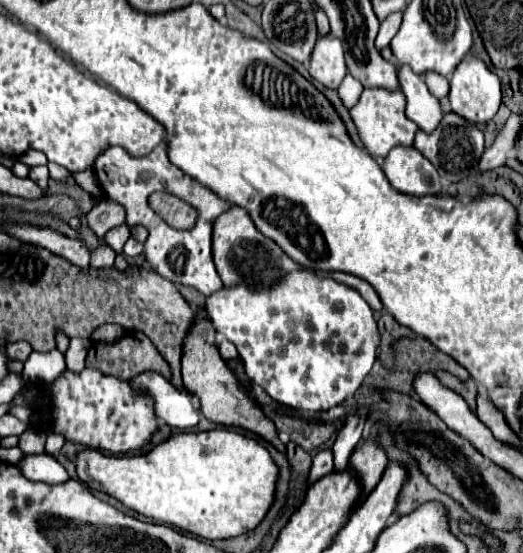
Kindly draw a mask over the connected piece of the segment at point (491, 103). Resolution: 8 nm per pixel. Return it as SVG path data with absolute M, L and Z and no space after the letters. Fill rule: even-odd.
M467 56L467 60L463 60L463 64L459 64L459 68L455 68L451 80L451 90L449 90L449 102L451 102L451 112L459 114L461 118L473 122L473 124L481 124L481 122L489 122L499 106L501 106L501 82L495 74L491 74L491 70L473 56Z

